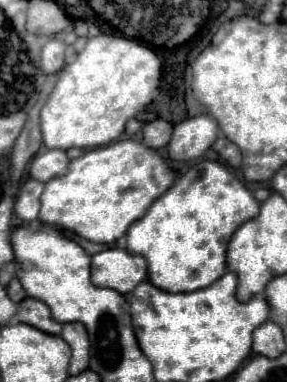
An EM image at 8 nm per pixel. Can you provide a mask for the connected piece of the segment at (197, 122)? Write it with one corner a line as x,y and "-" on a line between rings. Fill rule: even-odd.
199,115
175,125
167,145
169,159
189,161
201,157
217,139
217,121
211,115

